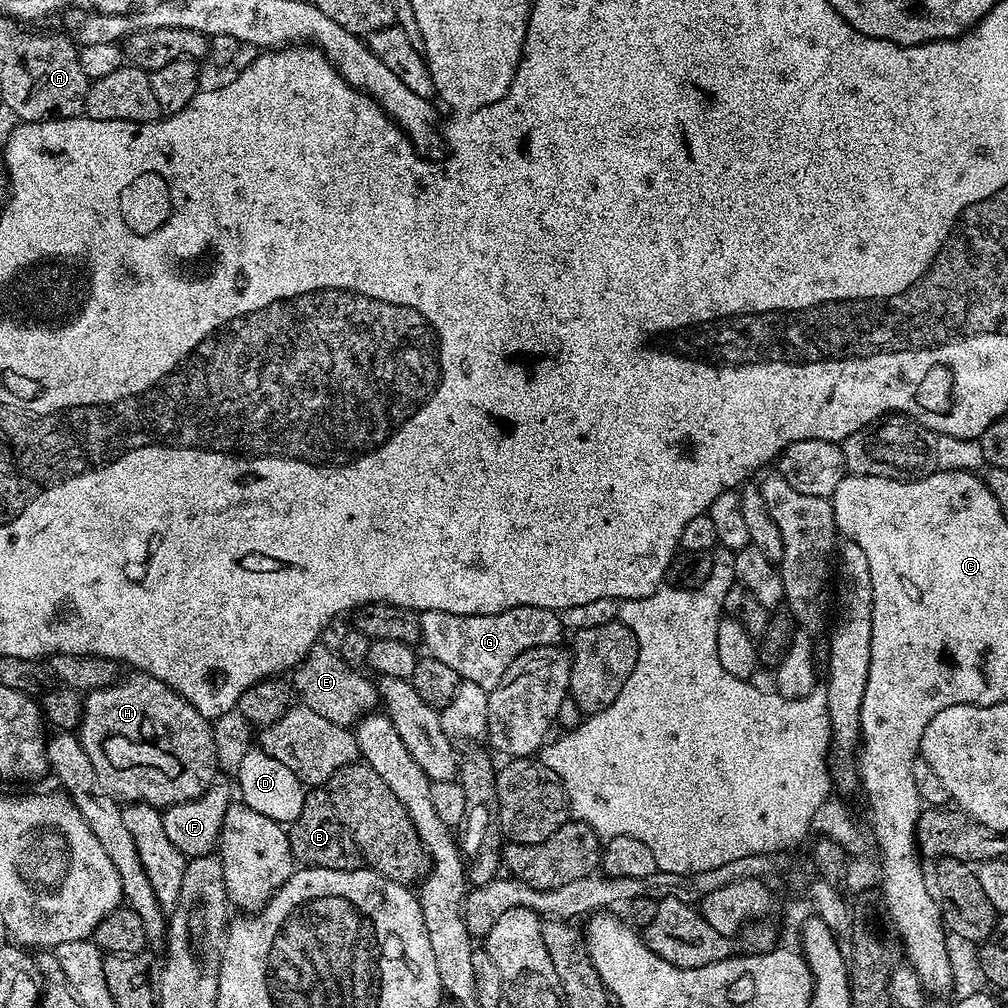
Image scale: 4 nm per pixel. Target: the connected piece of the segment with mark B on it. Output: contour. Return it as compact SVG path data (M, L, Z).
M316 786L305 791L302 811L294 823L287 825L288 841L292 859L305 868L325 868L326 870L354 870L361 867L362 857L348 828L334 814L334 802L323 787Z

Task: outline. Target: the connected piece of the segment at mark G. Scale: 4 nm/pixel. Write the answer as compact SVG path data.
M518 606L510 610L502 610L498 614L482 614L481 616L463 616L462 614L446 614L442 610L430 610L419 613L420 638L427 655L438 658L438 662L446 662L450 670L459 674L461 680L474 682L482 686L482 690L492 692L502 682L502 674L522 654L531 648L559 645L560 635L566 629L560 624L560 617L553 609L542 606Z

